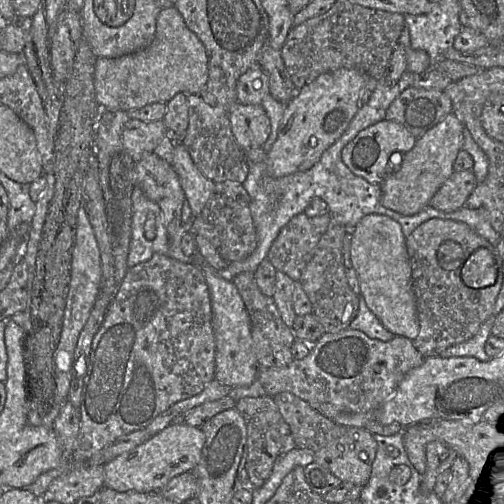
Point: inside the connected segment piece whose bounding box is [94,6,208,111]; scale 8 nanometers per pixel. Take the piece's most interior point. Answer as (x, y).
(176, 61)

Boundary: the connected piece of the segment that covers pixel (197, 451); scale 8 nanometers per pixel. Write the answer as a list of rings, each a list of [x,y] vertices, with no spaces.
[[[171,423],[135,448],[104,465],[104,486],[118,492],[160,491],[172,478],[191,471],[200,461],[205,435],[200,427]]]

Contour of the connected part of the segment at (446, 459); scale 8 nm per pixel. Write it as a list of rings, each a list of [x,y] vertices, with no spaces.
[[[432,441],[426,445],[426,469],[421,475],[422,491],[433,491],[437,476],[449,470],[457,454],[446,444]]]

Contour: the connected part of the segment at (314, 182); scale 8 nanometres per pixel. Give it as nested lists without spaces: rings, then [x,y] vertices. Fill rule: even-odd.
[[[408,70],[400,80],[389,85],[379,79],[375,90],[368,102],[360,105],[356,115],[343,135],[327,150],[324,151],[320,160],[309,170],[298,172],[284,177],[275,178],[268,174],[266,163],[249,163],[249,172],[241,184],[251,198],[248,205],[257,232],[257,246],[247,258],[241,261],[230,262],[227,267],[217,271],[219,275],[232,281],[235,276],[243,272],[252,272],[267,257],[271,244],[280,230],[297,214],[303,213],[314,198],[321,198],[328,206],[328,212],[332,218],[341,223],[347,229],[353,229],[357,223],[370,214],[385,215],[397,222],[402,229],[405,239],[422,223],[431,219],[442,219],[462,222],[471,227],[481,237],[496,247],[500,241],[500,235],[492,228],[489,212],[483,208],[470,209],[467,206],[453,212],[443,212],[430,206],[415,215],[404,216],[384,207],[381,203],[382,190],[378,184],[371,184],[365,179],[353,174],[342,160],[342,150],[349,141],[367,127],[385,119],[386,112],[391,103],[406,89],[413,87],[418,75]]]

